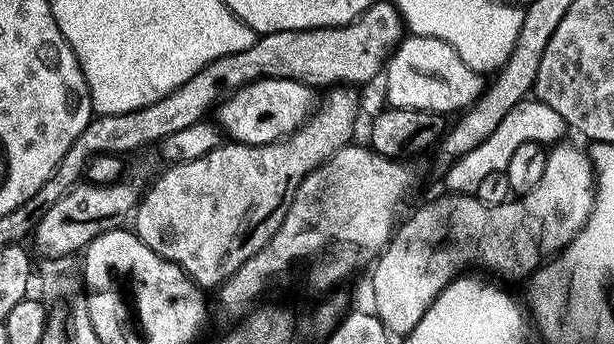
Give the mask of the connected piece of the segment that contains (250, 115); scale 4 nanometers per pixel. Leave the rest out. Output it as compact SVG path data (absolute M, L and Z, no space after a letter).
M258 78L233 90L216 107L218 110L215 118L234 143L266 146L268 142L281 140L292 134L310 117L309 105L313 102L313 94L314 91L305 83L290 78Z

